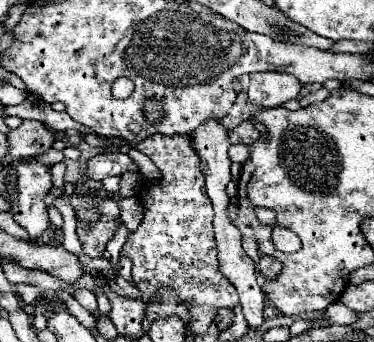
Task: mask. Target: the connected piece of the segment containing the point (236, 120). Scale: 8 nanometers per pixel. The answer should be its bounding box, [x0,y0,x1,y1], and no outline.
[220,75,252,130]

